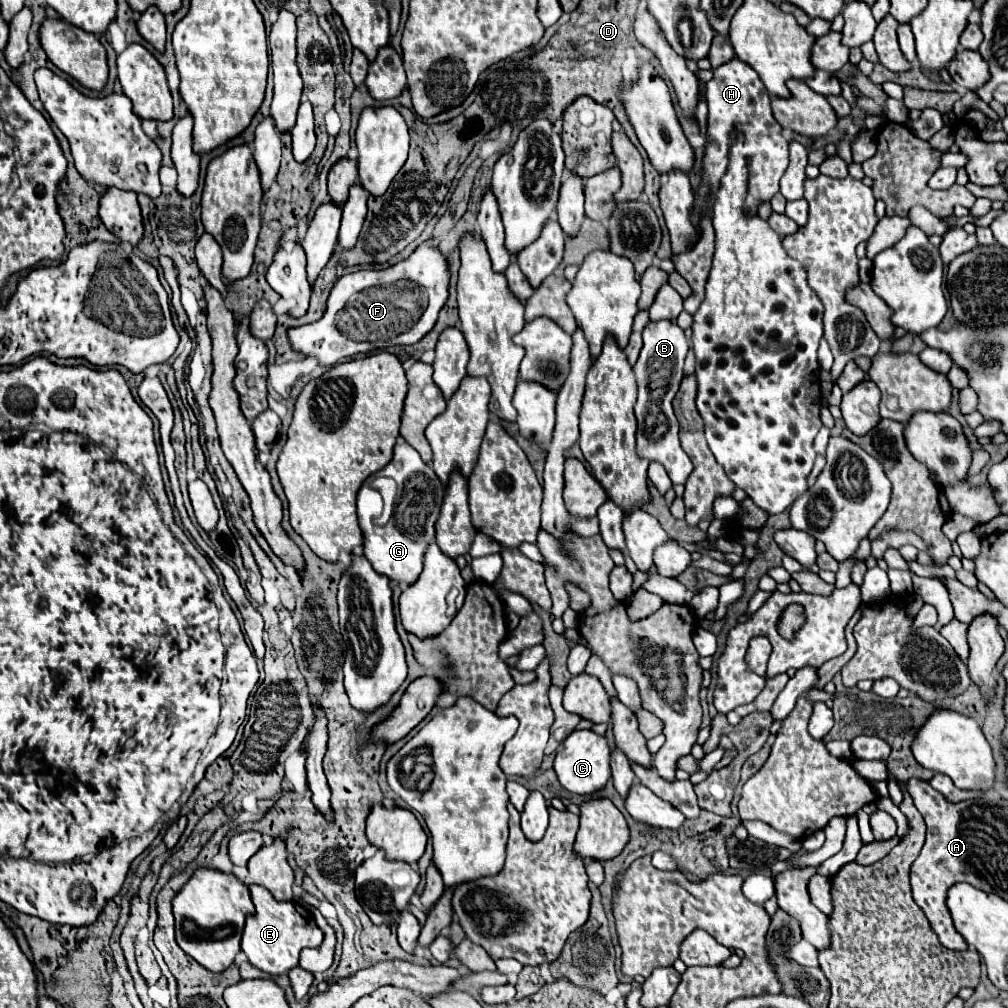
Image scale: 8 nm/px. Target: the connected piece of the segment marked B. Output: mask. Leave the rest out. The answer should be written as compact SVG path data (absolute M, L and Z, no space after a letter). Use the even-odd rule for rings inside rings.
M669 320L649 322L643 330L643 348L639 360L633 366L639 386L637 404L635 404L635 416L639 424L637 452L647 460L659 460L665 466L673 484L685 484L685 480L693 472L693 462L679 444L679 422L671 406L679 390L679 384L683 380L683 360L689 348L691 348L689 340L675 322Z

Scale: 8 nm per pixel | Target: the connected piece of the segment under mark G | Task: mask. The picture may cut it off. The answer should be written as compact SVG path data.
M399 436L393 460L381 472L372 474L361 486L357 496L357 514L363 530L365 558L371 562L375 572L397 584L411 586L417 582L419 574L423 572L425 550L435 542L435 522L439 518L443 496L443 484L433 468L423 464L421 456Z

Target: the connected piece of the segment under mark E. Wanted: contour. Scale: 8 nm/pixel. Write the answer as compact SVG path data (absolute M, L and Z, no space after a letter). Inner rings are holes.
M251 884L249 890L257 912L245 920L241 950L247 954L249 962L261 972L271 976L287 974L299 964L299 954L303 948L317 948L323 942L323 932L315 928L313 914L307 912L301 904L279 902L265 886Z

